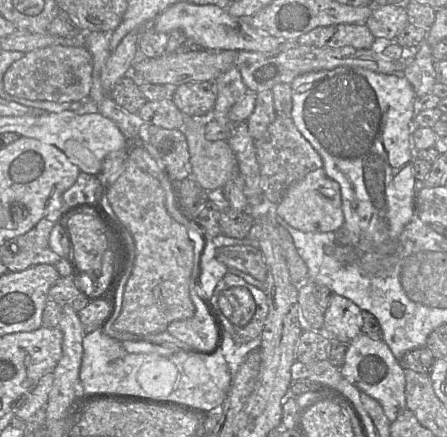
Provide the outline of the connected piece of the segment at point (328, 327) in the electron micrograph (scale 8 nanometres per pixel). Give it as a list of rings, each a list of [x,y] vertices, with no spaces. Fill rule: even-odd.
[[[335,295],[324,311],[324,332],[331,340],[350,343],[361,332],[362,310],[351,300]]]

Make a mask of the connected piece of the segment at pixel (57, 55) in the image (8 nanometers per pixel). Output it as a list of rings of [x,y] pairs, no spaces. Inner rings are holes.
[[[52,45],[38,48],[15,61],[4,74],[5,91],[24,99],[56,103],[79,102],[89,98],[93,59],[84,45]]]

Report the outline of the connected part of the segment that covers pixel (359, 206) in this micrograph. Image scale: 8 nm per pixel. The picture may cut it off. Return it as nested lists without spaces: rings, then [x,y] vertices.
[[[342,66],[342,67],[337,67],[335,69],[331,70],[321,70],[321,71],[316,71],[316,72],[308,72],[305,74],[302,74],[298,77],[296,77],[292,83],[290,84],[290,87],[292,89],[292,112],[291,112],[291,119],[293,120],[296,128],[298,131],[301,133],[301,135],[313,146],[313,148],[320,154],[320,156],[323,159],[323,168],[327,175],[338,182],[340,185],[340,190],[341,190],[341,199],[342,199],[342,210],[343,210],[343,215],[344,215],[344,224],[343,226],[349,231],[351,234],[351,244],[355,246],[356,248],[359,249],[360,252],[369,250],[370,248],[376,248],[377,246],[382,246],[382,245],[395,245],[398,242],[399,236],[402,233],[403,229],[405,226],[413,219],[415,216],[415,197],[416,193],[418,191],[418,185],[424,186],[423,183],[419,184],[417,180],[414,177],[413,174],[413,159],[415,157],[415,153],[413,150],[412,146],[412,131],[414,130],[413,128],[413,120],[414,117],[416,116],[418,112],[418,107],[417,107],[417,97],[416,94],[413,90],[413,87],[409,83],[409,81],[401,74],[401,73],[393,73],[393,74],[382,74],[378,72],[374,72],[371,70],[367,70],[361,67],[351,67],[351,66]]]

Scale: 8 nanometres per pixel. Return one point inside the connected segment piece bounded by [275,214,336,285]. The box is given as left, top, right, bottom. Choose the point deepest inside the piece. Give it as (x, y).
(311, 246)

